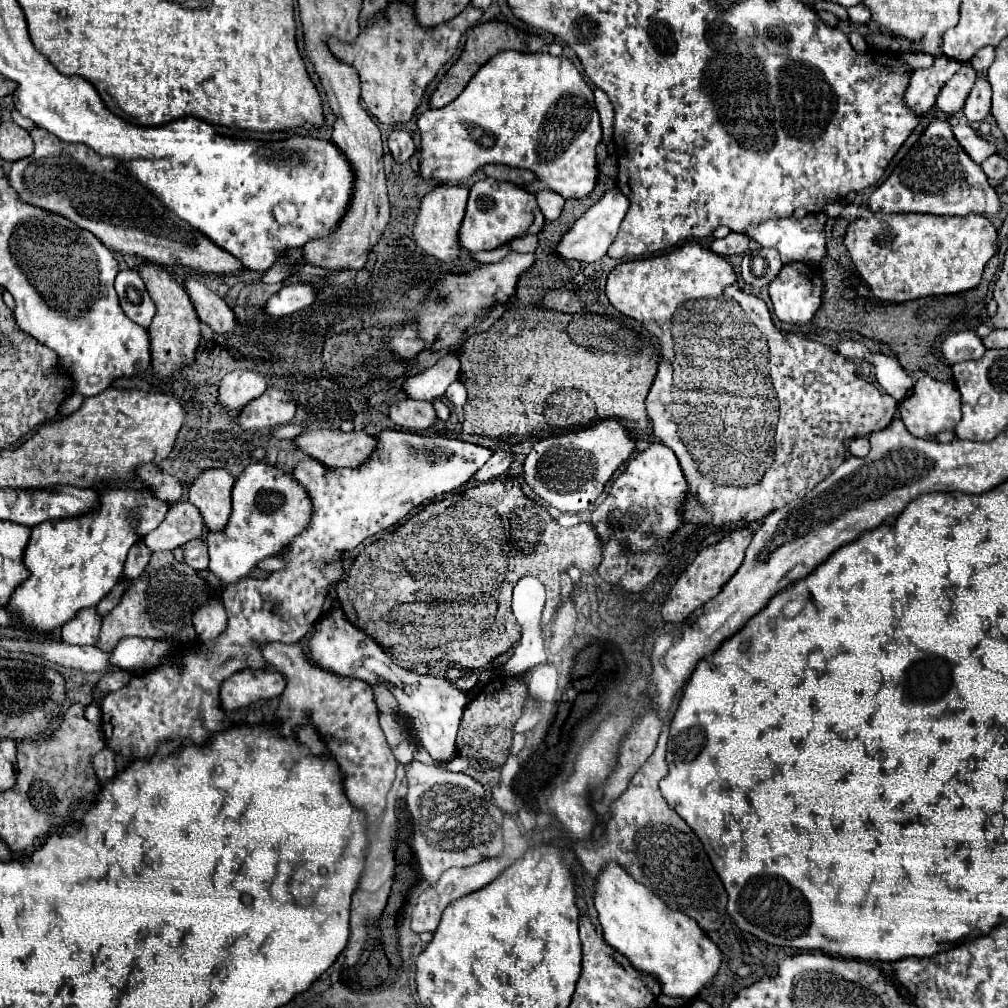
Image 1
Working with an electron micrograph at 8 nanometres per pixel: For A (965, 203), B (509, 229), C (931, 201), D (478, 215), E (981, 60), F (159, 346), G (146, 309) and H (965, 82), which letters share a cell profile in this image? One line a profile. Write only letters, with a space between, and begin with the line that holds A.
A C
B D
E
F
G
H

